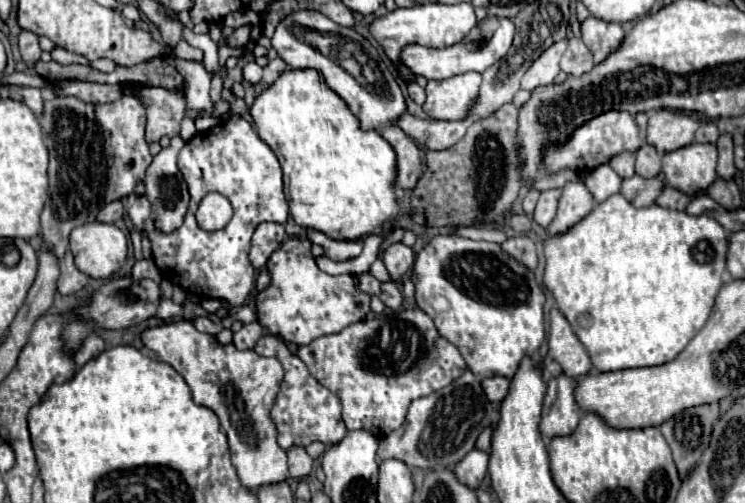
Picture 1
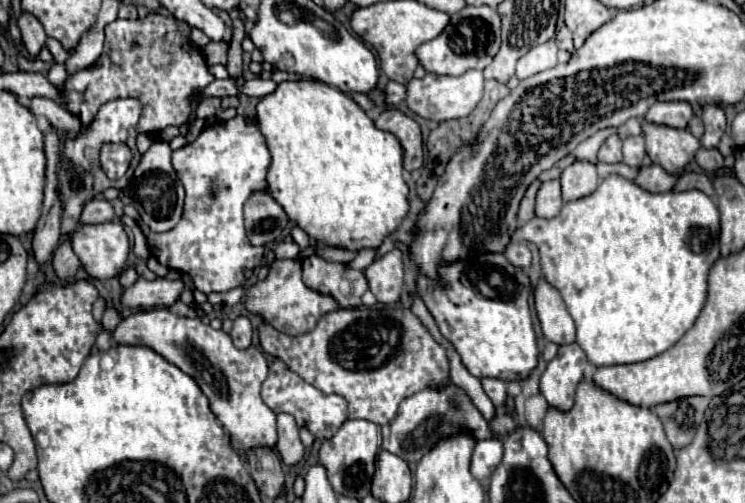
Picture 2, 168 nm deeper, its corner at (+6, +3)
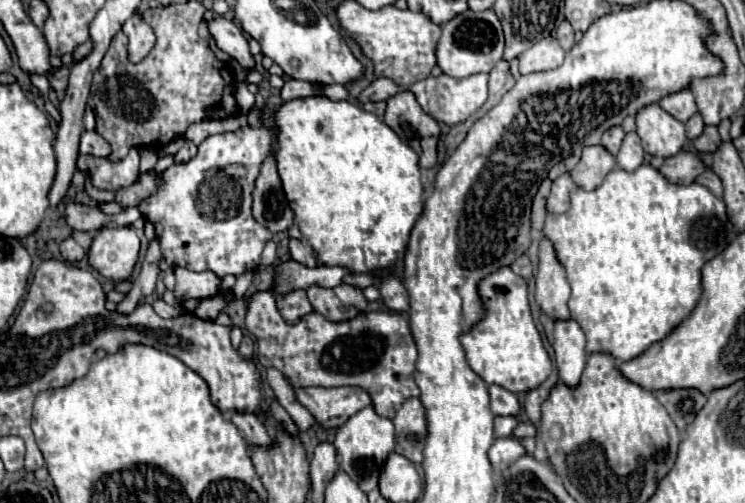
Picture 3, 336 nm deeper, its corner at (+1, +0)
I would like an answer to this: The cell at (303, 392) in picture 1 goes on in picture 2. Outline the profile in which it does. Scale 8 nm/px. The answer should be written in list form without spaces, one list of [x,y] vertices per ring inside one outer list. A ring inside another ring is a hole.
[[[273,360],[271,372],[267,380],[263,382],[261,388],[261,398],[263,402],[273,410],[273,412],[289,412],[295,416],[299,428],[309,428],[315,438],[327,440],[331,438],[339,426],[347,420],[347,402],[339,394],[325,394],[311,384],[307,384],[299,374],[291,372],[283,360]]]

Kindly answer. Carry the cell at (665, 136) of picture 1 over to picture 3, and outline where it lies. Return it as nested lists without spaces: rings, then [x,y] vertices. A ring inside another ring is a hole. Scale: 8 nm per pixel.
[[[682,91],[682,93],[674,93],[670,97],[664,97],[660,101],[660,107],[666,113],[670,113],[674,119],[682,121],[682,123],[686,123],[698,111],[696,99],[694,99],[694,95],[690,91]]]

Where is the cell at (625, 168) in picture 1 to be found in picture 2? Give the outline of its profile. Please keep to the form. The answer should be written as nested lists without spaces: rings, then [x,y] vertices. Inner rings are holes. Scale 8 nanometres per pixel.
[[[611,134],[599,148],[599,162],[621,162],[621,138]]]

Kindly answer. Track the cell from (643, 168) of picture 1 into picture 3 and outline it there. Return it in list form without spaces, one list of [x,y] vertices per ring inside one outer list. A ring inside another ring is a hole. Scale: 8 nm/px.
[[[628,133],[624,137],[624,143],[622,143],[622,149],[616,157],[616,165],[620,169],[626,169],[626,171],[634,171],[638,169],[640,165],[644,163],[644,149],[642,149],[642,141],[636,133]]]

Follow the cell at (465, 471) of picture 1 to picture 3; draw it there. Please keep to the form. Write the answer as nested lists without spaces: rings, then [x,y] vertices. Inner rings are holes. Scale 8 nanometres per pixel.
[[[506,437],[506,439],[496,439],[492,443],[492,447],[488,449],[488,459],[492,463],[494,473],[502,473],[504,469],[508,469],[508,465],[512,465],[524,453],[526,449],[516,439]]]

